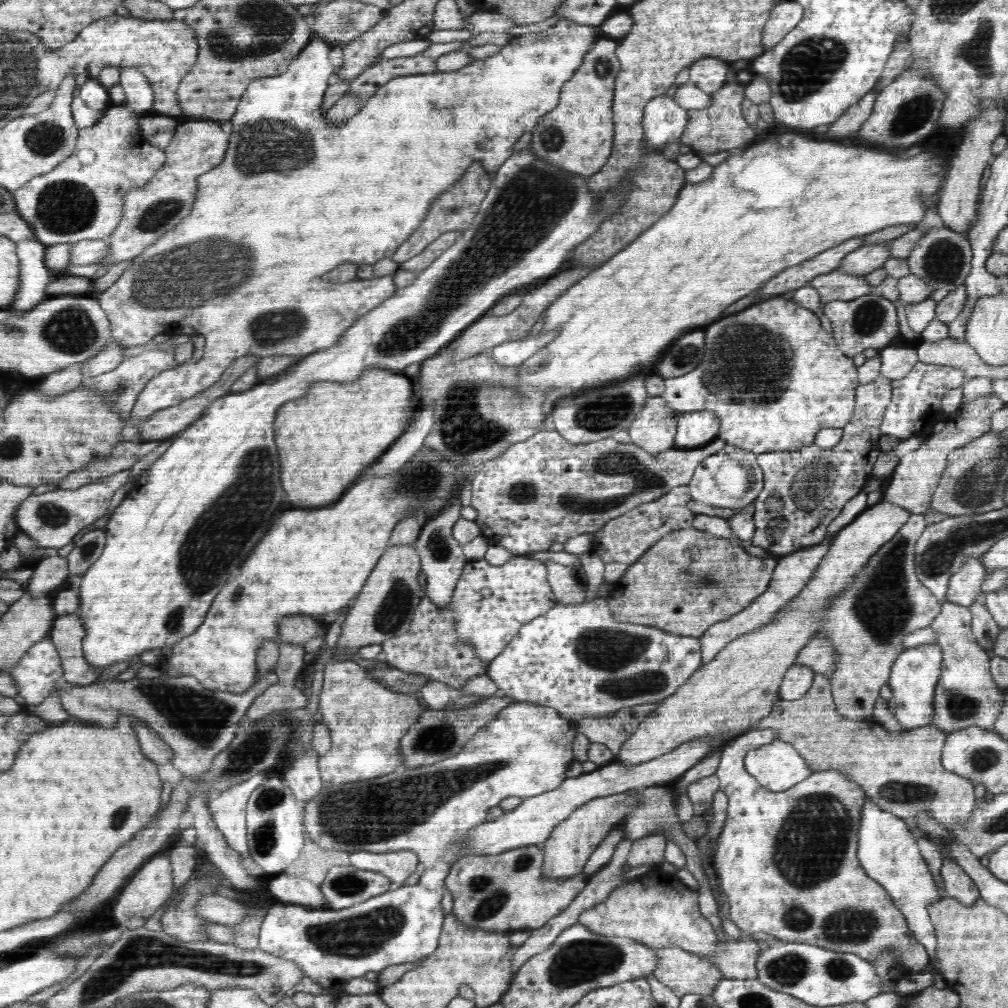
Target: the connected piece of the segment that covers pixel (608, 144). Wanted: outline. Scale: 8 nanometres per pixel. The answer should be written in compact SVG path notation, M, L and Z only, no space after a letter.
M604 35L597 38L582 64L567 80L558 104L538 120L530 149L540 160L552 163L569 174L590 177L598 172L611 154L614 140L613 96L620 61L616 56L618 40Z

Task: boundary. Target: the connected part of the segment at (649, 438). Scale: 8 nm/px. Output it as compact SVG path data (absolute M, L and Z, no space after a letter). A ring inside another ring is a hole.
M649 396L627 428L631 442L652 454L677 448L674 438L680 416L682 413L668 406L663 396Z

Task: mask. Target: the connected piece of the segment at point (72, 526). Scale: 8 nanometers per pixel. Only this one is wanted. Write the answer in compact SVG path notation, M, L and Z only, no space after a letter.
M131 469L122 470L110 476L104 476L90 484L84 484L74 490L56 489L39 495L30 495L20 503L15 514L16 524L20 532L34 539L40 548L59 549L70 544L72 538L86 526L96 522L107 513L112 496L118 488L129 481Z

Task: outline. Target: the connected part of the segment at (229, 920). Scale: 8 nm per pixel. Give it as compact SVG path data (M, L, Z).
M219 894L204 896L196 904L196 911L206 921L229 927L240 924L240 920L246 920L248 916L248 909L242 903Z

